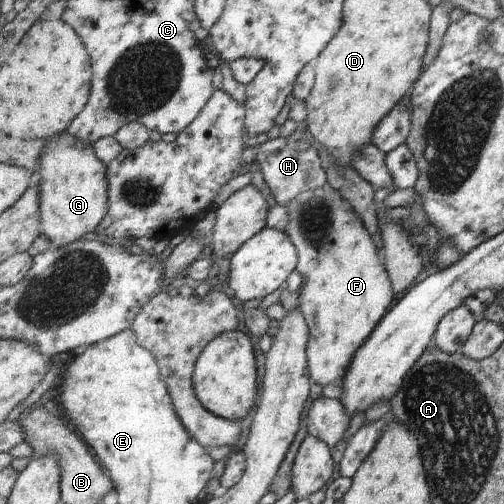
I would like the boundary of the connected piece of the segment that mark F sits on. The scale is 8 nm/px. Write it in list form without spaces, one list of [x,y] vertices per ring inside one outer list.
[[[328,182],[323,188],[302,192],[285,206],[289,218],[285,232],[300,254],[296,268],[303,278],[299,290],[299,306],[310,328],[307,366],[311,370],[313,382],[321,387],[337,381],[342,382],[357,350],[372,336],[381,319],[393,306],[395,297],[399,296],[382,263],[383,252],[379,252],[376,242],[365,228],[360,216],[354,209],[346,207],[346,202],[338,189]]]

